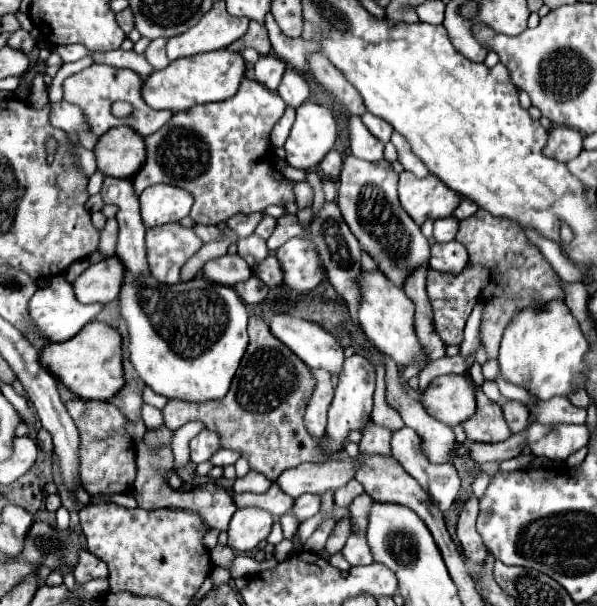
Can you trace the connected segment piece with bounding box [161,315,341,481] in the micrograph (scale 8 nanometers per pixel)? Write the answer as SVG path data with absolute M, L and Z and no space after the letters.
M251 315L247 331L249 345L233 377L229 393L223 399L199 403L169 399L161 411L165 425L175 431L187 421L203 421L209 431L219 435L223 449L237 451L249 461L251 469L263 473L271 481L275 481L285 469L299 463L321 463L341 457L333 455L323 459L317 453L319 439L309 437L303 425L305 401L309 401L309 393L313 393L313 377L309 367L271 333L269 323L263 317Z

